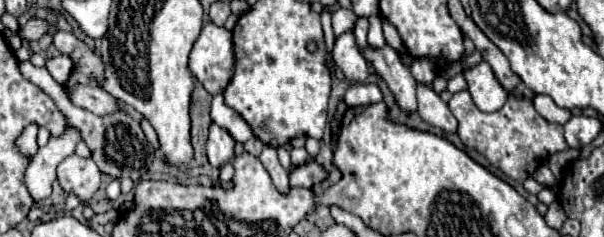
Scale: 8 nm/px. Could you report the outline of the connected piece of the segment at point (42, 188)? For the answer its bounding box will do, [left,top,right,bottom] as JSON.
[25,127,81,201]

